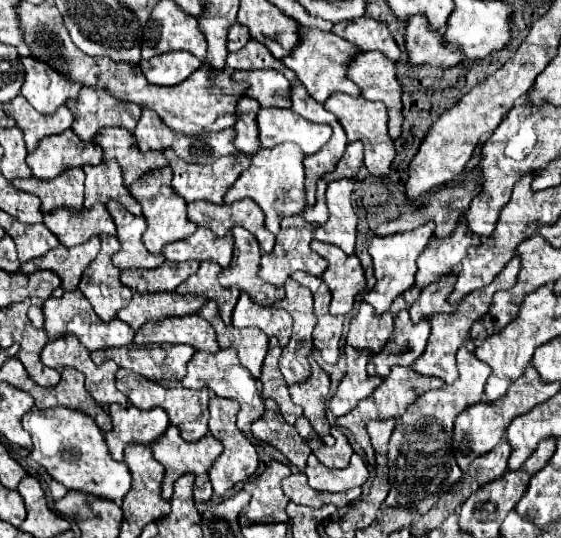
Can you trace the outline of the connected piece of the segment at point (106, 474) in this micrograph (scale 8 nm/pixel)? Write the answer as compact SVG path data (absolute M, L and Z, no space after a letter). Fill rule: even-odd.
M33 407L23 415L23 427L33 437L31 457L43 465L53 479L63 483L67 489L77 489L83 493L91 493L95 497L103 497L115 503L121 503L123 497L131 489L131 473L125 463L111 459L103 431L97 423L85 415L83 411L75 411L69 407L53 407L53 409L37 409Z

